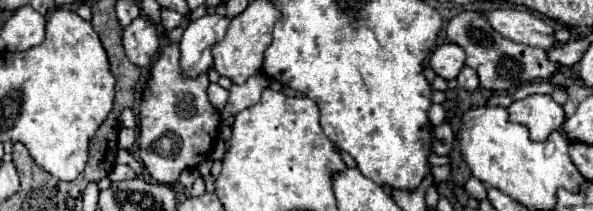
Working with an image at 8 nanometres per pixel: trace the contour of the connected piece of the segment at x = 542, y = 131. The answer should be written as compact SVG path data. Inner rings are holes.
M534 94L508 106L510 122L524 124L530 130L530 138L544 142L566 120L564 110L548 94Z

